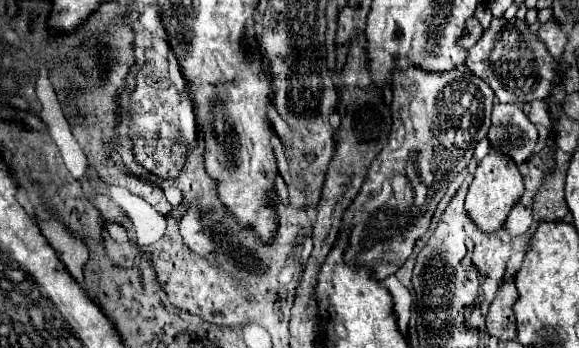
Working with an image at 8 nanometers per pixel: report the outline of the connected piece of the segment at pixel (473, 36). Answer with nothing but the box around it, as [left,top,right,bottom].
[458,17,484,50]

